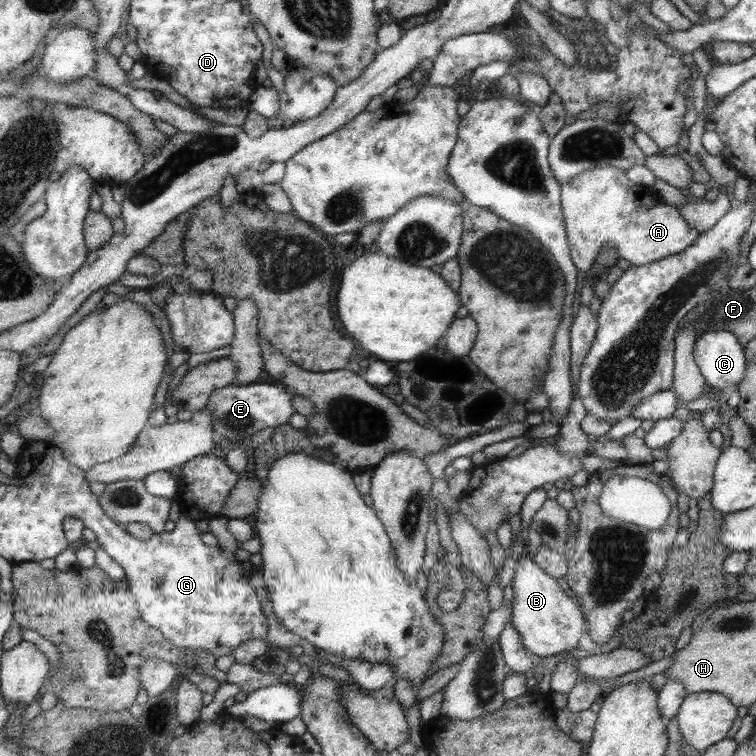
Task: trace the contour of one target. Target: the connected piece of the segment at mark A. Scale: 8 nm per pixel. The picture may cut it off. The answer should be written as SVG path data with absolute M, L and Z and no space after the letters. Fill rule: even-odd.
M615 166L585 170L578 177L561 185L561 209L564 211L570 255L578 270L588 272L592 269L594 262L598 260L598 254L602 249L608 249L608 246L615 250L618 260L625 259L632 265L642 266L684 252L684 249L694 244L700 236L699 230L681 218L676 206L658 199L653 185L634 184L625 175L625 170Z

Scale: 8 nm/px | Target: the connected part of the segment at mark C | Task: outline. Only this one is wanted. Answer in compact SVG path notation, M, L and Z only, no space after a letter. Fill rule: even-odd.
M715 330L703 334L695 342L695 361L701 370L707 386L725 391L737 387L747 376L748 358L745 348L740 345L737 335L733 331Z

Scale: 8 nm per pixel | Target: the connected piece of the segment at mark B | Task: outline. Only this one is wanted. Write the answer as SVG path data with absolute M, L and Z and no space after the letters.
M522 556L518 563L512 580L514 600L510 608L513 609L512 624L520 633L524 646L535 659L556 656L581 647L580 638L586 632L586 620L580 606L562 590L553 575L542 570L530 556Z

